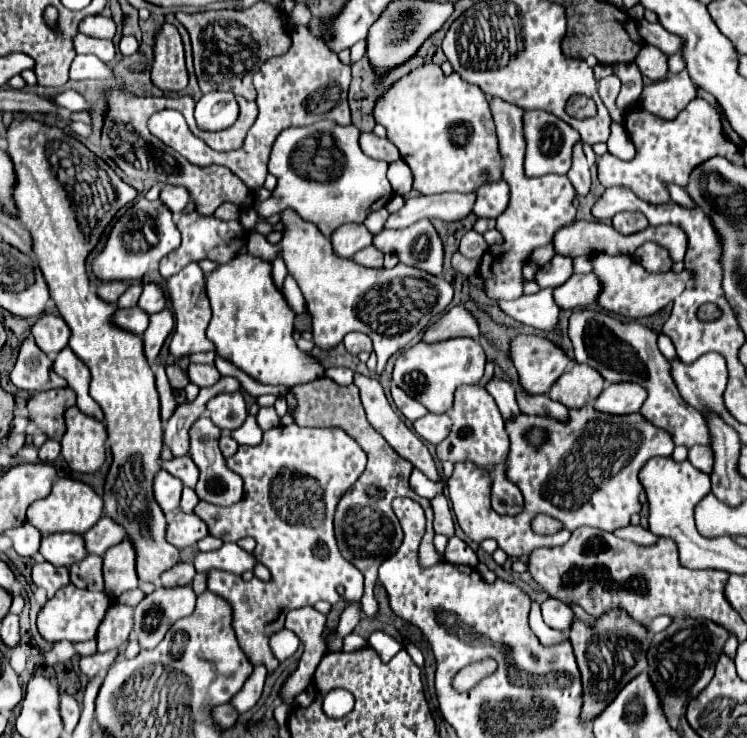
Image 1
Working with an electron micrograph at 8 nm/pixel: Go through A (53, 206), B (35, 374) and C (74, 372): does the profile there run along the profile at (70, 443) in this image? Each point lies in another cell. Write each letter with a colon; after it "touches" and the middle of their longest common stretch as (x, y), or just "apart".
A: touches (105, 431)
B: apart
C: touches (87, 413)

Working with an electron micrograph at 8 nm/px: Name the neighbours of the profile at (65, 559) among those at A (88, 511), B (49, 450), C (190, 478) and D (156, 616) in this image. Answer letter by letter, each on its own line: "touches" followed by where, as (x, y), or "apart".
A: touches (63, 531)
B: apart
C: apart
D: apart

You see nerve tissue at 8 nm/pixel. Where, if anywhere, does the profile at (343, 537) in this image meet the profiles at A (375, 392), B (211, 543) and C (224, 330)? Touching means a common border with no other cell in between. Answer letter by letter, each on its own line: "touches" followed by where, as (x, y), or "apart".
A: touches (377, 430)
B: apart
C: touches (307, 382)

